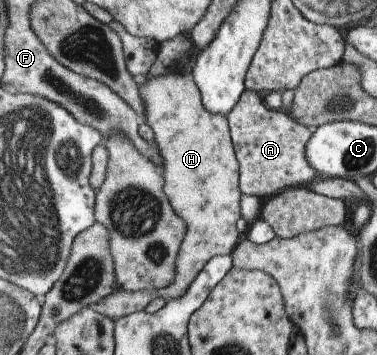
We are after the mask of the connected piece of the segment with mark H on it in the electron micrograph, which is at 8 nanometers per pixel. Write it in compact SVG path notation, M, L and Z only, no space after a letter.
M190 71L157 78L146 75L137 82L145 103L144 120L153 127L154 142L163 157L163 190L173 210L185 221L186 235L179 247L175 278L168 287L155 292L115 289L92 306L100 315L113 320L144 310L152 298L168 301L181 296L209 259L230 255L242 238L236 227L236 221L241 216L239 163L227 116L210 113L203 106L200 90Z

